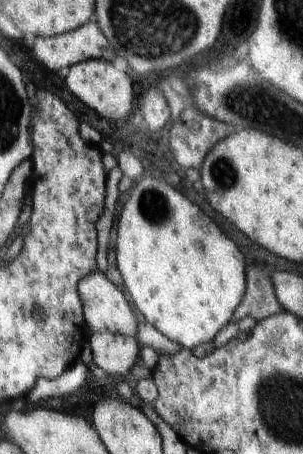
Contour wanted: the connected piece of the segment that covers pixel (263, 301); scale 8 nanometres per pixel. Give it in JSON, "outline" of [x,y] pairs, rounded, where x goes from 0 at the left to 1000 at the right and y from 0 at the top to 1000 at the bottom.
{"outline":[[[835,584],[812,597],[812,639],[795,667],[776,681],[766,711],[789,711],[802,698],[835,698],[842,707],[937,685],[901,637],[888,604],[861,588]]]}

